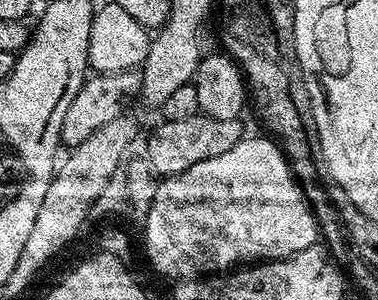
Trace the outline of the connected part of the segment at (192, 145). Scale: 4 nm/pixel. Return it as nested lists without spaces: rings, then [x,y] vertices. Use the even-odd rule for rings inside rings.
[[[199,113],[189,120],[160,121],[160,126],[151,134],[147,142],[145,157],[151,164],[151,169],[159,176],[170,176],[185,172],[185,168],[193,168],[201,160],[209,160],[213,156],[221,156],[221,152],[229,152],[233,144],[244,137],[242,121],[213,120],[204,113]]]

